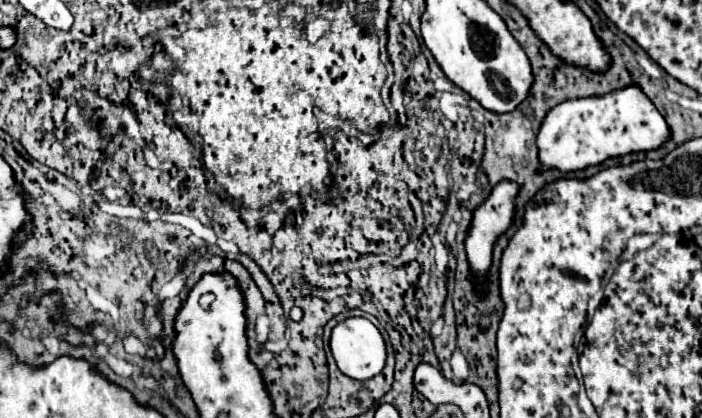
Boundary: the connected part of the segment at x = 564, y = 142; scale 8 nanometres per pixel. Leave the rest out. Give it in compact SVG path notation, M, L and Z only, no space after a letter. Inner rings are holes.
M623 86L611 94L573 98L553 106L541 122L537 146L543 168L575 172L593 164L601 164L611 156L653 150L667 138L669 126L655 104L643 94L643 90L639 90L639 86Z

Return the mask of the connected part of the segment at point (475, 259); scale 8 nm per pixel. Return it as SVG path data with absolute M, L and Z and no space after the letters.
M499 182L493 192L489 194L489 198L475 210L473 214L473 224L471 224L471 230L467 234L467 240L465 240L465 248L467 248L467 258L471 262L471 270L477 274L477 278L483 278L489 264L491 264L491 252L493 252L493 242L497 240L499 234L503 234L509 224L511 224L511 216L513 216L513 198L517 194L517 184L515 182Z

